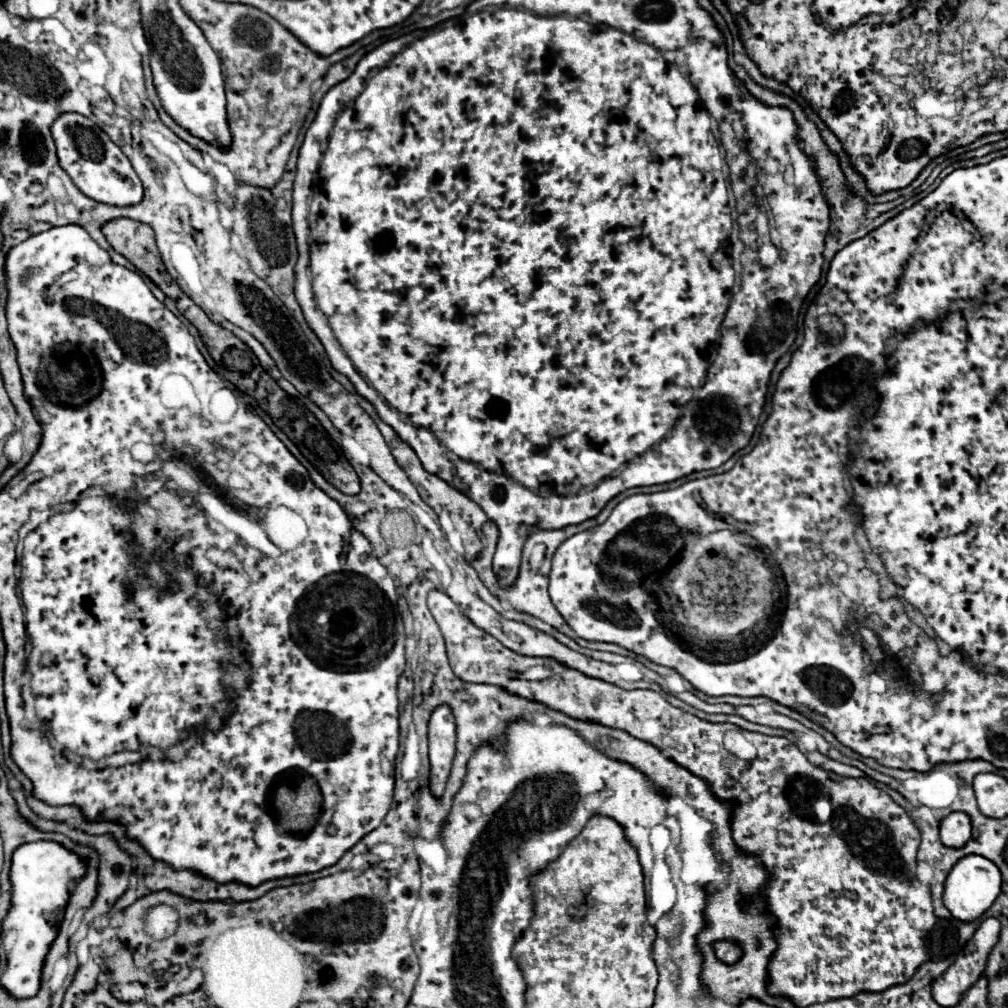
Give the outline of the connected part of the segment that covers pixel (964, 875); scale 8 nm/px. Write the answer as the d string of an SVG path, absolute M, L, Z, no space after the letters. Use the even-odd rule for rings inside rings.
M976 854L964 856L954 864L954 868L950 870L950 874L946 878L944 906L950 910L950 914L956 920L972 922L992 906L992 902L1000 894L1000 884L1002 884L1002 876L1000 876L1000 870L996 868L996 864L992 864L984 856L976 856Z

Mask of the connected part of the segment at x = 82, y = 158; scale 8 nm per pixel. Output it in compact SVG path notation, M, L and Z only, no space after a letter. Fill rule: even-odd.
M74 112L62 114L52 124L52 136L56 140L62 170L72 178L72 182L84 196L120 208L140 204L140 200L144 198L144 188L130 160L90 118Z

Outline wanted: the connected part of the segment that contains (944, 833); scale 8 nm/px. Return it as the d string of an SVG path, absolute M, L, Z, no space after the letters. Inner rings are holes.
M950 812L940 822L940 840L944 846L962 848L970 840L970 818L964 812Z

